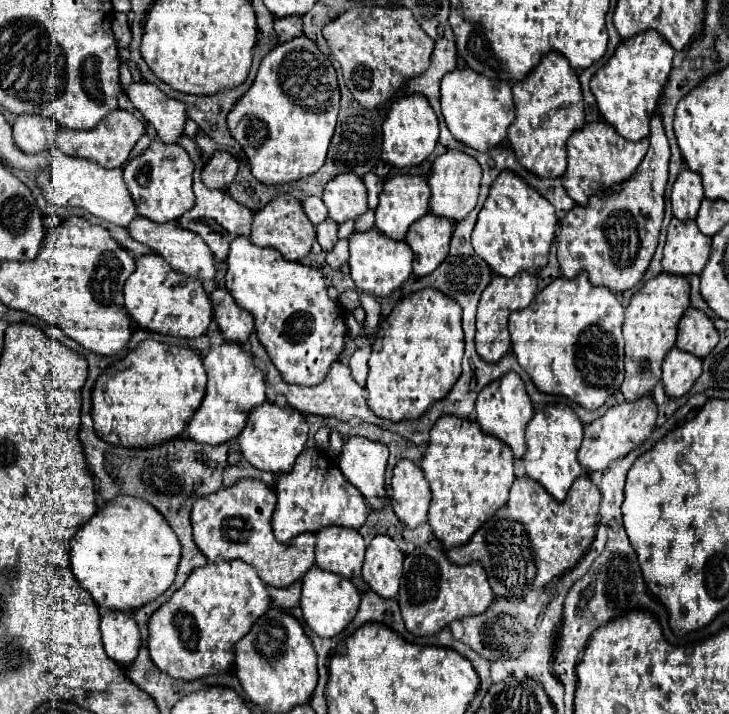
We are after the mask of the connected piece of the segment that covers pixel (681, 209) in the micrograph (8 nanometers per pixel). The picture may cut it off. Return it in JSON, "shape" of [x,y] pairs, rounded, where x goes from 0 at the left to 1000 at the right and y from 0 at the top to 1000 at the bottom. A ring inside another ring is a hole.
{"shape":[[[937,237],[920,268],[923,301],[929,307],[953,307],[962,279],[964,279],[962,248],[945,237]]]}

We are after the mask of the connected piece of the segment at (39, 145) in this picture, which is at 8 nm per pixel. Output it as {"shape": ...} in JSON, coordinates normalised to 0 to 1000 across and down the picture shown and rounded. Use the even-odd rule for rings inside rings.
{"shape":[[[26,161],[18,172],[18,195],[34,214],[56,214],[70,203],[81,175],[59,161]]]}

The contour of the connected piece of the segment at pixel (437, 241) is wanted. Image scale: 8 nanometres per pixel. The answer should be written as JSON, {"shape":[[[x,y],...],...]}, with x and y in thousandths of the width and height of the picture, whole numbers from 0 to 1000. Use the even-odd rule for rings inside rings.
{"shape":[[[586,298],[558,324],[558,343],[567,349],[567,382],[588,385],[616,354],[621,310]]]}

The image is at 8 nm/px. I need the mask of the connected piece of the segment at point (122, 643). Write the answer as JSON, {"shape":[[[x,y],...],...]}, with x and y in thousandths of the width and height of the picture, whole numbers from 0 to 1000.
{"shape":[[[147,856],[139,861],[139,889],[147,917],[174,934],[188,920],[193,889],[180,859]]]}

